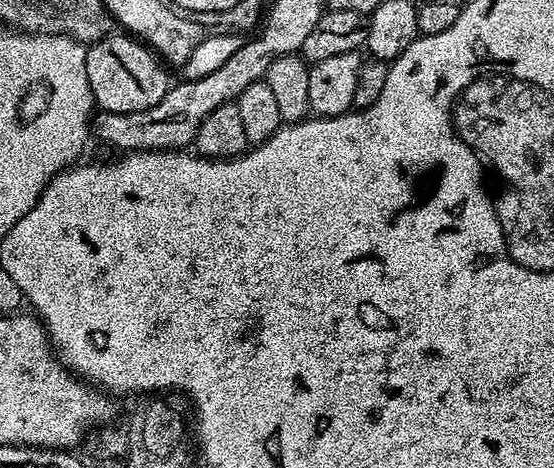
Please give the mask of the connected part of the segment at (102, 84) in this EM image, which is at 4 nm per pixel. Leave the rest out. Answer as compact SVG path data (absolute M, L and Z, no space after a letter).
M111 32L97 42L89 43L86 51L88 84L94 94L95 103L103 111L127 114L156 105L168 89L166 74L161 65L163 63L141 41L122 32Z

